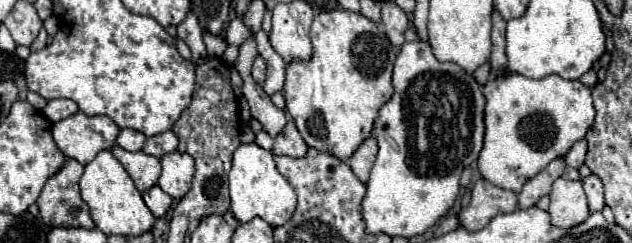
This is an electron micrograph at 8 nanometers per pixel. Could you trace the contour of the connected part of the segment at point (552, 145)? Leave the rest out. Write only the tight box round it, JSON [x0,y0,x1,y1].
[478,75,596,193]

